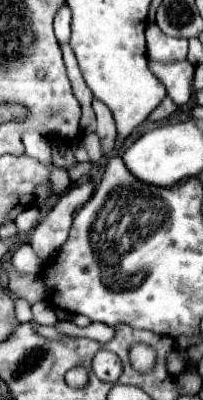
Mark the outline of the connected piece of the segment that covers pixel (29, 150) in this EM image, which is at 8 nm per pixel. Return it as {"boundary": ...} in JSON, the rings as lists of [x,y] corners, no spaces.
{"boundary":[[[28,131],[22,137],[25,153],[44,164],[51,162],[51,144],[35,131]]]}

